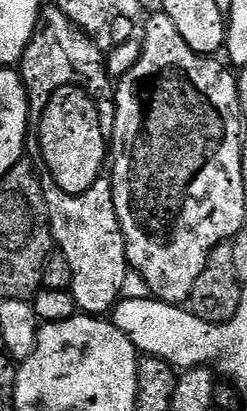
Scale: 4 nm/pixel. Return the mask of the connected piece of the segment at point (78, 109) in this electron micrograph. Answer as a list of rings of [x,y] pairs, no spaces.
[[[75,85],[56,90],[43,109],[38,139],[51,180],[68,194],[82,195],[99,182],[104,159],[108,157],[107,138],[97,129],[101,118],[99,104],[87,90]]]

